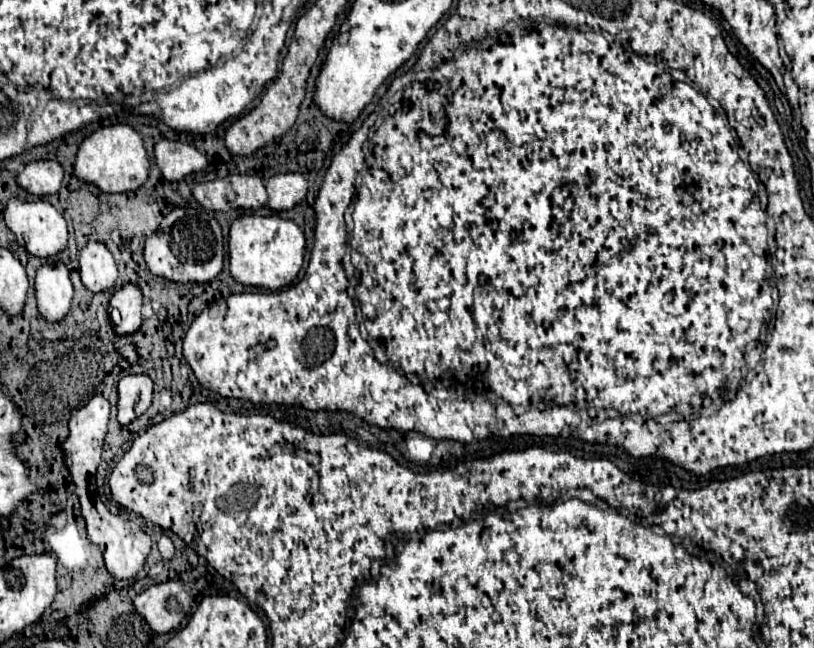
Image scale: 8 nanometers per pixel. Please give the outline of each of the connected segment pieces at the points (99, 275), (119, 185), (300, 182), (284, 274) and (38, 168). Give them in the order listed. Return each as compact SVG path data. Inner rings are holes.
M89 242L79 254L79 272L83 286L91 292L103 292L113 288L117 280L117 264L101 242Z
M125 124L95 130L91 136L87 136L81 142L77 150L73 174L79 180L97 186L105 194L137 190L149 176L149 160L147 160L147 152L143 148L141 136L131 126L125 126Z
M275 174L265 182L265 188L267 188L267 194L269 194L267 206L275 212L281 212L281 210L291 210L297 202L301 202L305 198L307 180L301 174Z
M241 216L229 230L229 272L245 284L267 290L279 290L291 284L301 266L305 252L305 236L293 220L279 216Z
M55 160L29 162L19 174L17 184L33 196L49 196L61 188L63 168Z

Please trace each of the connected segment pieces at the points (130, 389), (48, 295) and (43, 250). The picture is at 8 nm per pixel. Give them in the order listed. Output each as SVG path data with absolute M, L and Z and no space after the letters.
M131 374L117 384L117 420L125 428L139 418L153 398L153 382L147 374Z
M43 264L37 270L35 296L39 314L47 322L59 322L67 316L73 300L73 284L65 264Z
M11 198L3 216L5 216L7 228L15 234L17 242L23 244L23 248L29 254L33 254L37 258L47 258L47 256L55 256L61 250L65 250L67 238L69 238L67 222L65 222L63 214L57 208L53 208L49 202L43 202L43 200L21 202L19 198Z

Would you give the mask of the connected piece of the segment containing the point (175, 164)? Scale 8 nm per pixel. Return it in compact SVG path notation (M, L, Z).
M159 140L155 144L155 162L161 174L171 180L183 180L191 172L199 172L207 166L207 160L193 146L177 140Z

